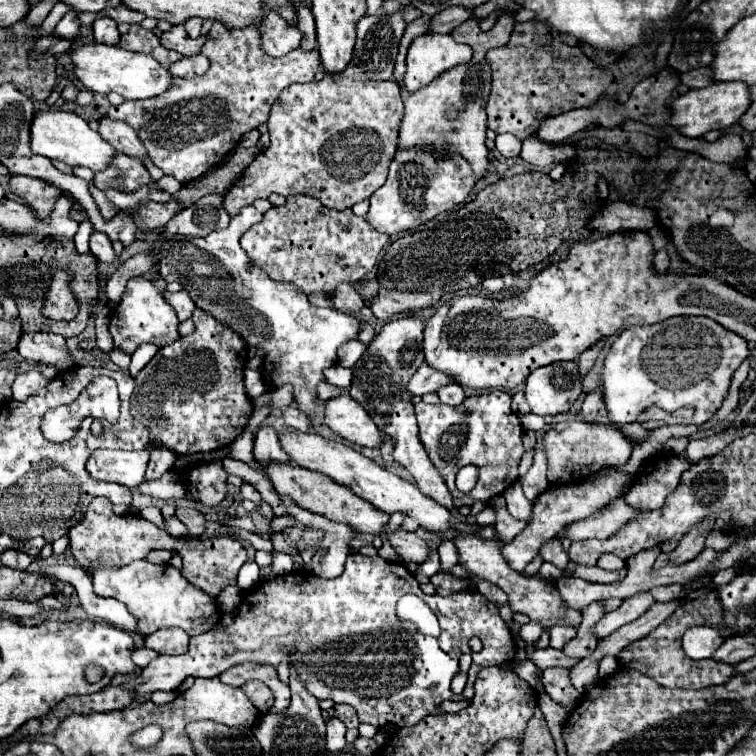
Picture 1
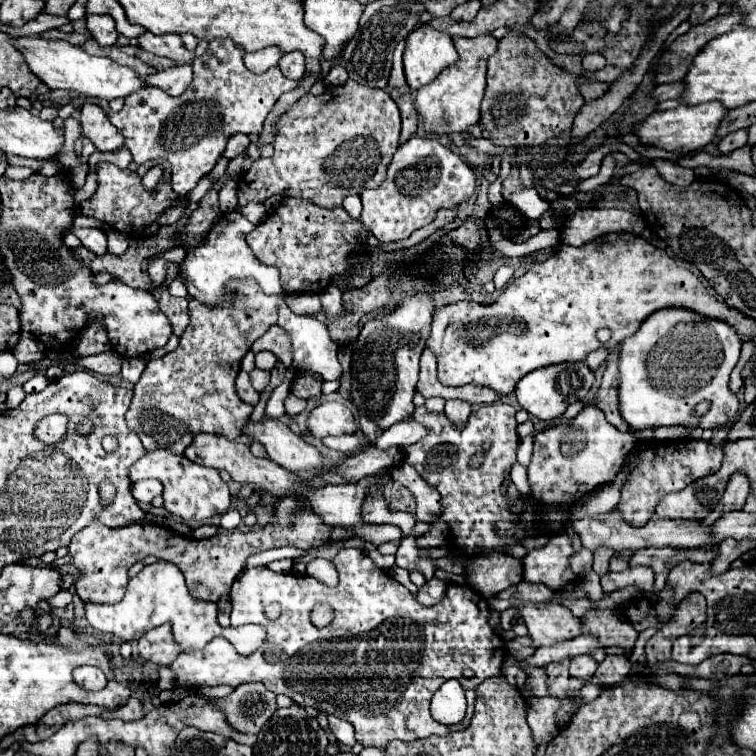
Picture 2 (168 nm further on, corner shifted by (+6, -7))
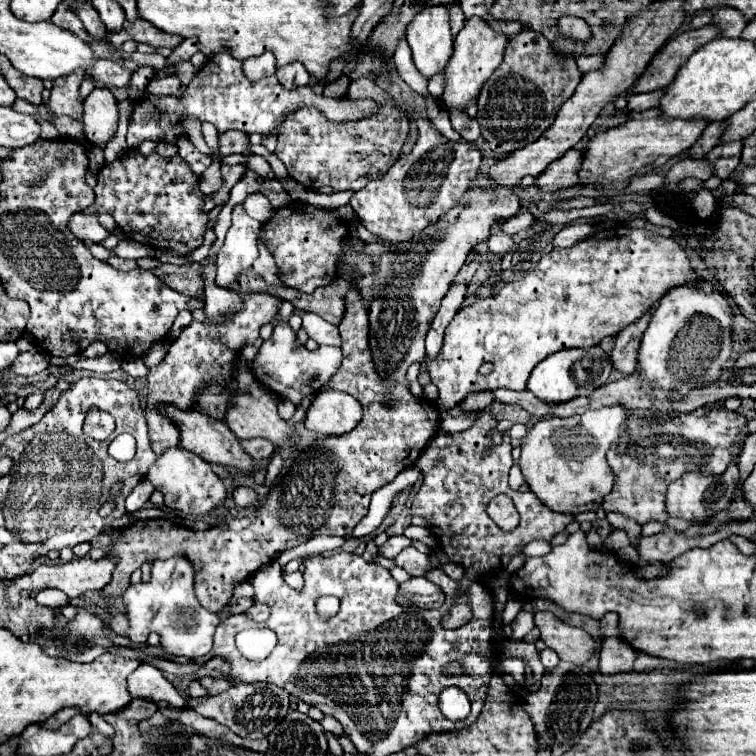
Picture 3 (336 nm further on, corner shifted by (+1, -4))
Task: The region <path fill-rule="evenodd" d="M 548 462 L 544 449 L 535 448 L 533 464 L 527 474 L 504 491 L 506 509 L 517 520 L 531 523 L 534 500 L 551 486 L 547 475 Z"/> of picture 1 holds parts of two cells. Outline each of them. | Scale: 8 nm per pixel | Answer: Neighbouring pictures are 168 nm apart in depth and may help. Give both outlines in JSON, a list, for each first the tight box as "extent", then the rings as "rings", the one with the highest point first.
[{"extent":[519,448,551,501],"rings":[[[535,448],[532,467],[527,474],[519,478],[519,484],[522,486],[524,496],[527,500],[532,501],[540,496],[540,494],[548,491],[551,481],[548,481],[548,458],[543,448]]]},{"extent":[503,481,533,523],"rings":[[[519,481],[508,486],[503,493],[506,509],[508,513],[517,520],[523,520],[525,523],[531,523],[533,503],[524,496],[524,491]]]}]

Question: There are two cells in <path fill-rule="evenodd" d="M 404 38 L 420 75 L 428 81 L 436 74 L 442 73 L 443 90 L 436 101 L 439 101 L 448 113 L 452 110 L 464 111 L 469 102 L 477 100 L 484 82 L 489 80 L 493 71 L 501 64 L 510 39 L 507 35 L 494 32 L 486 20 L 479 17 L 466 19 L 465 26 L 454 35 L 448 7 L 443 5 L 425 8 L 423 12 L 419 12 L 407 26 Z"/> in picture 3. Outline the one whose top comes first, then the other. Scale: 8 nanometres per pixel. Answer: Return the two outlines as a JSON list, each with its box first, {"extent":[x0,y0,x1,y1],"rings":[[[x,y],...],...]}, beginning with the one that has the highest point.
[{"extent":[406,7,454,81],"rings":[[[448,7],[425,8],[407,26],[406,38],[420,75],[428,81],[442,73],[454,51]]]},{"extent":[436,19,509,113],"rings":[[[466,19],[465,26],[454,35],[454,51],[447,66],[442,70],[442,94],[436,99],[448,113],[452,110],[464,111],[469,102],[477,100],[484,82],[489,80],[493,71],[501,64],[509,39],[507,35],[494,32],[485,19]]]}]

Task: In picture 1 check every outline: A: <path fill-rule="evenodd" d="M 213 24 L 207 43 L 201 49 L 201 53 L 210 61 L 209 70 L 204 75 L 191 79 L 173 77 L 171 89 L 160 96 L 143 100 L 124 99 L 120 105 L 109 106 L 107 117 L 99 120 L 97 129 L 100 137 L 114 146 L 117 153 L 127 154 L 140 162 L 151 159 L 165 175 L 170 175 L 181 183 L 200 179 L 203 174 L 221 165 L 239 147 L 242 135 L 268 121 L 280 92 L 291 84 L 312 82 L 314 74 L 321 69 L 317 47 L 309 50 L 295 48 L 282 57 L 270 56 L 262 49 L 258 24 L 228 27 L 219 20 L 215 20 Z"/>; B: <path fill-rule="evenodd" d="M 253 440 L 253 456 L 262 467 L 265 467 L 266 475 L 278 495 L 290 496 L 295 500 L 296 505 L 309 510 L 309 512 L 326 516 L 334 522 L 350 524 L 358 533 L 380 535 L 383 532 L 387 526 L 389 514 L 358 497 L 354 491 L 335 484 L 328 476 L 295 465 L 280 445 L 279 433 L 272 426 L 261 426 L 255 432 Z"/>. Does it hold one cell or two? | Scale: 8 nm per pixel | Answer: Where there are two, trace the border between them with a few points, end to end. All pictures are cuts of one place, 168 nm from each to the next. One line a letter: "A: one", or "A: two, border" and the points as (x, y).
A: two, border (106, 117), (124, 121), (129, 125), (137, 133), (151, 158)
B: two, border (292, 462), (275, 462), (265, 467)

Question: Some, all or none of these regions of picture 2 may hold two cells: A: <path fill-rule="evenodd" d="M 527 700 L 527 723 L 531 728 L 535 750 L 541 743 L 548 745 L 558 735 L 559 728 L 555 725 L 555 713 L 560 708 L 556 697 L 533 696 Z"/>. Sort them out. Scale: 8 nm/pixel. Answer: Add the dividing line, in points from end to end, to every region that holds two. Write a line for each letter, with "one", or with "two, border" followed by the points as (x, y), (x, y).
A: one

